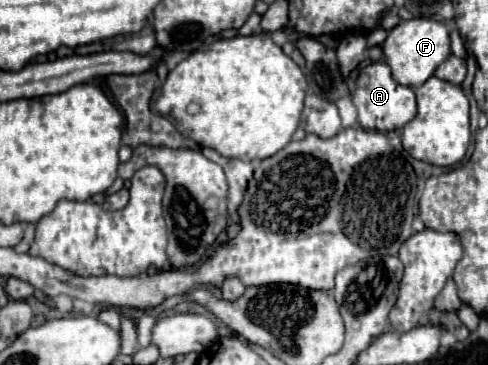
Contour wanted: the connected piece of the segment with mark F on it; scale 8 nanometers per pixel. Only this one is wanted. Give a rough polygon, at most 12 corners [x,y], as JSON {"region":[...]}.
{"region":[[410,19],[382,43],[394,81],[420,87],[450,55],[444,23]]}

